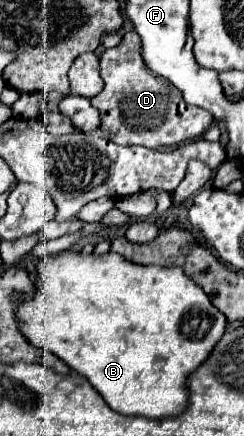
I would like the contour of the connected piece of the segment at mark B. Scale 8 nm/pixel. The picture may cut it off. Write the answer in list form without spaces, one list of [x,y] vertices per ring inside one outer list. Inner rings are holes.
[[[64,252],[60,256],[45,257],[36,270],[34,284],[38,286],[38,294],[30,302],[17,301],[16,310],[22,334],[26,334],[32,344],[54,352],[72,370],[88,378],[108,406],[120,414],[162,420],[186,410],[190,398],[186,380],[224,336],[226,318],[182,268],[138,266],[114,252],[102,258]]]

